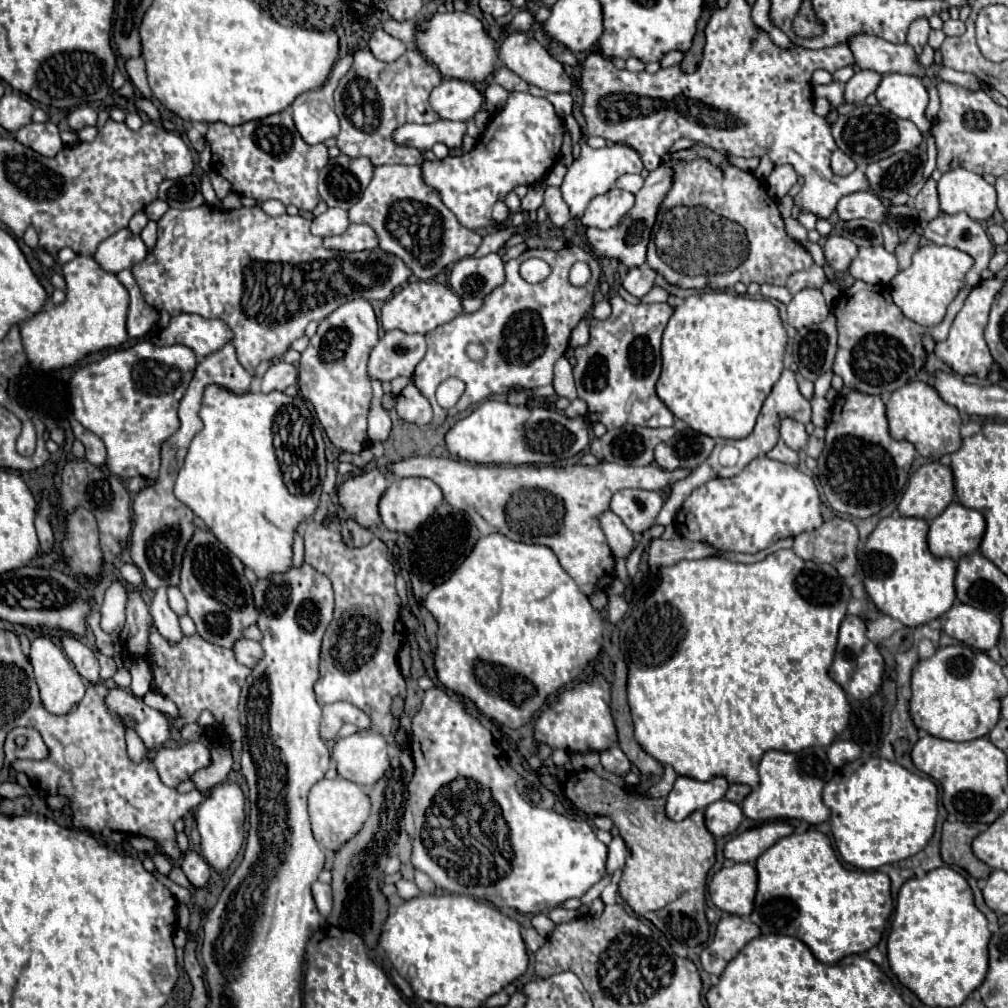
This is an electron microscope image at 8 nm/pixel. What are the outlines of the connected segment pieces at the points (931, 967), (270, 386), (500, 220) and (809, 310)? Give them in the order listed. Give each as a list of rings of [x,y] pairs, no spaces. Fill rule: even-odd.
[[[939,867],[939,869],[929,871],[929,873],[927,873],[925,877],[921,877],[921,879],[909,879],[909,881],[901,887],[901,891],[899,891],[897,909],[895,909],[895,919],[893,919],[893,923],[891,923],[891,929],[893,929],[893,931],[889,933],[889,939],[887,939],[887,959],[889,959],[889,965],[891,965],[893,973],[899,977],[899,981],[901,981],[905,987],[909,987],[925,1005],[929,1005],[929,1007],[959,1007],[959,1005],[971,995],[971,991],[975,991],[975,989],[983,983],[983,979],[985,979],[985,975],[987,975],[987,961],[989,961],[987,943],[989,943],[989,939],[991,939],[991,931],[987,929],[987,917],[975,907],[973,891],[971,891],[967,879],[965,879],[961,873],[957,873],[955,869],[951,869],[951,867]]]
[[[285,361],[273,363],[273,367],[261,379],[261,393],[285,391],[289,385],[297,383],[297,369]]]
[[[503,201],[495,203],[495,207],[493,207],[493,221],[497,225],[503,225],[503,223],[507,223],[507,219],[509,219],[509,209],[505,207],[505,203]]]
[[[803,289],[795,293],[791,303],[787,305],[787,321],[795,329],[809,327],[813,323],[821,323],[823,319],[827,319],[827,315],[829,315],[829,307],[819,289],[815,291]]]

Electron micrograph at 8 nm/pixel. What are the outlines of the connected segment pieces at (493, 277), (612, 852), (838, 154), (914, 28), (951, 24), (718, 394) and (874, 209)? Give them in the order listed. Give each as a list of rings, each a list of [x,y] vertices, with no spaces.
[[[495,253],[481,259],[465,257],[457,261],[449,277],[449,285],[459,297],[485,297],[503,281],[503,261]]]
[[[615,835],[613,841],[609,843],[609,855],[607,855],[607,873],[615,873],[617,869],[623,869],[625,865],[625,857],[627,857],[627,847],[625,841]]]
[[[835,151],[831,155],[831,169],[835,171],[835,175],[849,175],[851,171],[855,171],[855,163],[849,155],[845,155],[843,151]]]
[[[915,19],[915,23],[911,23],[909,27],[909,33],[907,33],[907,43],[915,49],[915,53],[919,55],[923,45],[927,43],[927,37],[929,37],[929,21],[927,19]]]
[[[949,19],[949,21],[945,21],[943,23],[943,33],[947,35],[947,37],[957,37],[957,35],[963,35],[963,31],[965,31],[965,23],[963,21],[953,21],[953,19]]]
[[[709,291],[691,295],[679,305],[663,333],[663,371],[657,381],[659,399],[671,413],[691,429],[713,439],[743,439],[753,427],[763,401],[783,371],[787,331],[777,307],[767,299],[751,299],[731,291]]]
[[[859,191],[845,195],[837,203],[837,215],[843,221],[851,219],[871,219],[871,221],[883,221],[885,207],[881,199],[877,199],[871,191]]]

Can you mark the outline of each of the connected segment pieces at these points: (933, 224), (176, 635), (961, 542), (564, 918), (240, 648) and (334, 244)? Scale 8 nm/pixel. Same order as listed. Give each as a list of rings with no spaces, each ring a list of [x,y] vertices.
[[[941,213],[927,223],[923,237],[937,245],[955,247],[959,251],[969,253],[975,259],[975,265],[967,273],[967,285],[975,287],[981,281],[981,271],[987,269],[989,259],[995,251],[987,231],[979,221],[971,219],[967,213],[947,215]]]
[[[165,587],[157,589],[155,599],[153,599],[149,611],[153,615],[157,631],[169,643],[179,643],[179,639],[183,639],[183,633],[181,633],[181,627],[179,627],[179,617],[177,617],[177,613],[167,603],[167,589]]]
[[[951,503],[929,525],[929,549],[937,557],[949,557],[959,561],[963,555],[971,555],[981,545],[985,533],[985,519],[979,511]]]
[[[555,907],[551,913],[549,913],[549,917],[551,917],[551,921],[553,923],[567,923],[567,921],[571,921],[571,919],[577,919],[579,917],[579,911],[569,911],[569,909],[563,909],[563,907]]]
[[[251,639],[237,641],[233,653],[235,653],[237,661],[243,663],[245,667],[255,667],[255,663],[259,663],[259,659],[263,659],[261,643],[259,641],[251,641]]]
[[[351,223],[349,229],[341,235],[327,237],[323,239],[325,249],[335,249],[335,251],[365,251],[365,249],[375,249],[379,245],[379,239],[375,231],[369,225],[357,225]]]

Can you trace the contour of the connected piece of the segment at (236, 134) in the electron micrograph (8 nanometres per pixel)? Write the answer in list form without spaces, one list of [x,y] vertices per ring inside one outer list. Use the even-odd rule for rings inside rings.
[[[289,111],[237,127],[211,123],[207,139],[211,143],[211,169],[231,183],[233,193],[261,201],[277,199],[283,205],[295,205],[305,211],[313,211],[319,203],[317,177],[327,165],[327,147],[307,145],[297,133]]]

